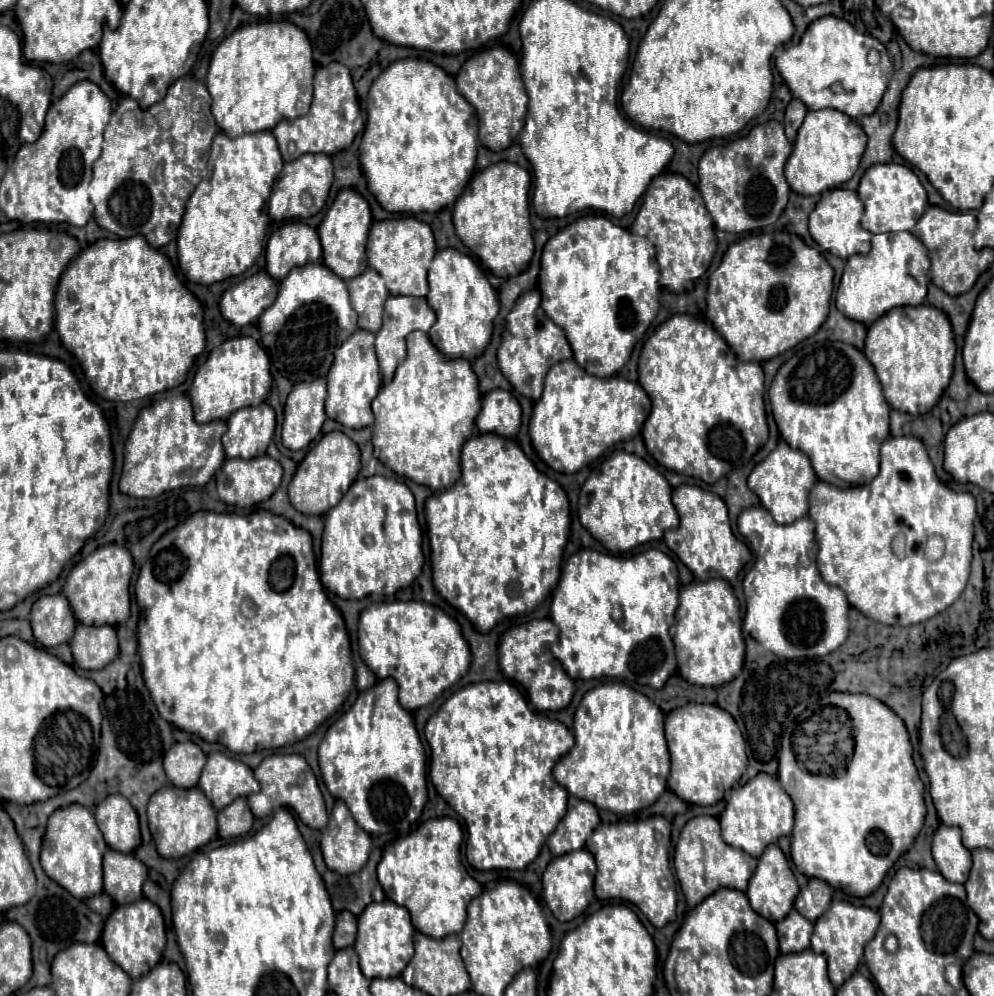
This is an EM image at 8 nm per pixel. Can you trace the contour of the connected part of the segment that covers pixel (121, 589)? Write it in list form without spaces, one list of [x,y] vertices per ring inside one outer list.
[[[106,544],[96,548],[84,560],[80,560],[68,574],[64,594],[74,610],[74,616],[84,626],[118,626],[130,618],[130,580],[134,564],[124,546]]]

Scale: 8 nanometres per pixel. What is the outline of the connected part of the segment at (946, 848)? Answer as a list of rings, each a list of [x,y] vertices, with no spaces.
[[[940,826],[932,840],[932,856],[940,874],[948,882],[964,884],[972,866],[970,850],[960,840],[956,826]]]

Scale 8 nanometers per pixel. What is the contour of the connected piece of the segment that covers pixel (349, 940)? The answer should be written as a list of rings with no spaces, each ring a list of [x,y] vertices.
[[[348,910],[338,912],[334,938],[332,938],[334,940],[334,948],[340,950],[340,948],[346,948],[346,946],[352,946],[354,938],[356,938],[356,916],[350,914]]]

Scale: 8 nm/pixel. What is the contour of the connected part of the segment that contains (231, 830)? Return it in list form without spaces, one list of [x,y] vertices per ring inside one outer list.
[[[238,798],[218,812],[218,834],[220,838],[244,836],[252,828],[252,822],[254,816],[246,804],[246,798]]]

